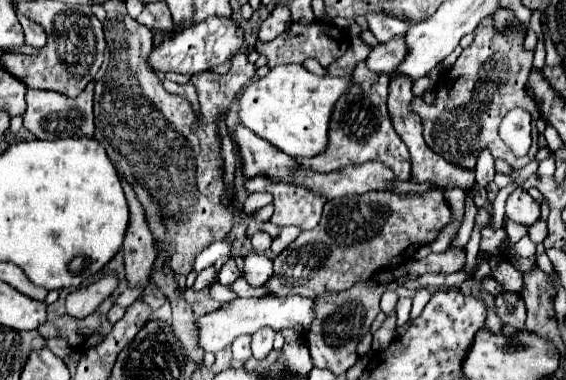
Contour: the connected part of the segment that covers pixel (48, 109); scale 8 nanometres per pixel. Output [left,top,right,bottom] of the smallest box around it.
[23,83,93,139]

